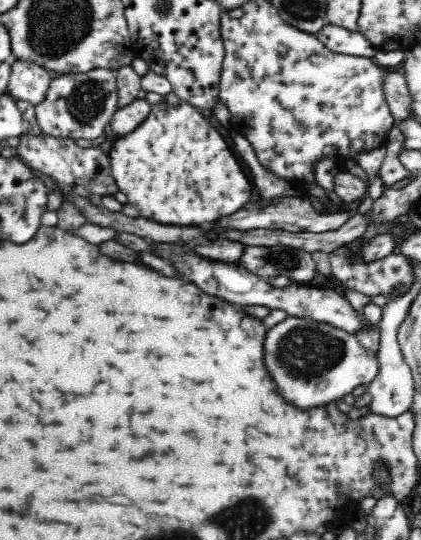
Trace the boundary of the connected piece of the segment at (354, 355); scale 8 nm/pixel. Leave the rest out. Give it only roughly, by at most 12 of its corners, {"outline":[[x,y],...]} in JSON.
{"outline":[[286,317],[265,365],[301,409],[379,373],[355,334]]}

